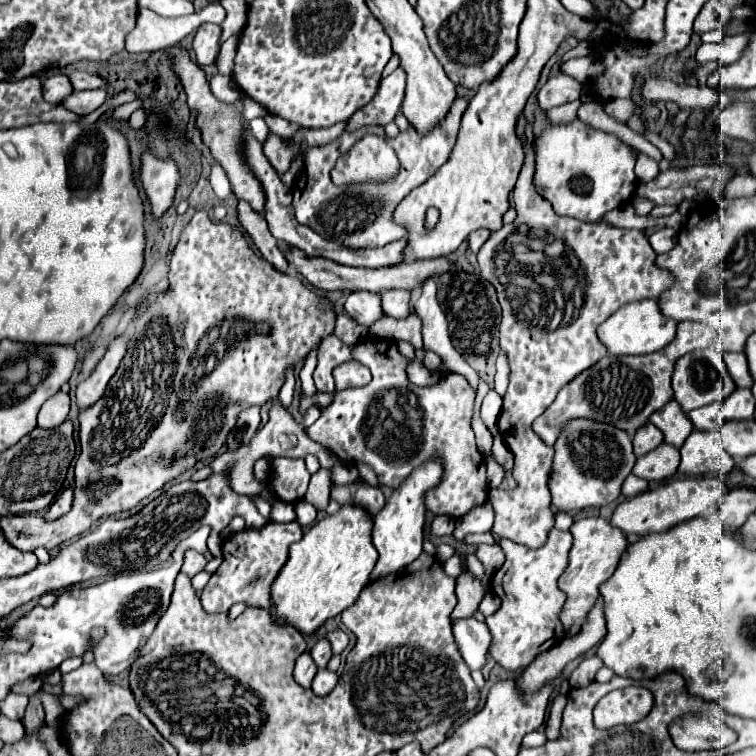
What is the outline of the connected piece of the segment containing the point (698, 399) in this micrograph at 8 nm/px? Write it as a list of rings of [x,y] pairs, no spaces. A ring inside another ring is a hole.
[[[706,348],[706,350],[694,350],[676,362],[676,368],[672,374],[672,388],[674,388],[674,398],[688,414],[694,408],[712,404],[716,400],[724,400],[736,390],[736,384],[728,372],[724,356],[714,348]]]

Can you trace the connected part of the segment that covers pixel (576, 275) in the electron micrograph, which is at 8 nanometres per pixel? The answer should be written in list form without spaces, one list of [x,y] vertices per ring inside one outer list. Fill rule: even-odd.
[[[526,144],[526,160],[520,170],[518,182],[512,190],[514,208],[518,212],[512,224],[502,226],[492,232],[486,244],[478,250],[480,276],[484,276],[490,284],[494,284],[498,292],[498,302],[502,306],[502,320],[499,326],[500,348],[508,356],[510,364],[510,382],[508,392],[504,396],[502,414],[498,426],[506,438],[508,448],[514,454],[514,480],[518,488],[502,490],[491,488],[488,501],[494,506],[495,520],[492,532],[500,538],[508,538],[516,544],[524,544],[528,548],[540,548],[550,528],[554,526],[554,512],[550,508],[550,492],[548,480],[552,472],[552,456],[554,450],[548,448],[530,428],[534,418],[538,418],[556,398],[558,390],[576,378],[580,372],[588,370],[600,358],[606,356],[604,344],[596,338],[596,328],[612,316],[620,306],[636,300],[658,298],[660,292],[670,288],[674,282],[672,274],[656,266],[656,252],[652,250],[648,236],[640,230],[616,228],[608,222],[586,224],[580,220],[558,216],[548,200],[544,200],[532,186],[532,170],[534,170],[534,152],[532,144]],[[556,318],[562,318],[560,326],[556,326]]]

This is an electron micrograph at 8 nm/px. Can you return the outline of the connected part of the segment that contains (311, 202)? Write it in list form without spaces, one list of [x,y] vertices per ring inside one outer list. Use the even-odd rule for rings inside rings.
[[[458,96],[454,100],[452,108],[448,110],[448,116],[444,116],[444,122],[434,126],[432,132],[428,132],[428,134],[418,134],[416,128],[410,124],[406,132],[400,132],[396,138],[388,138],[382,126],[368,126],[368,128],[360,128],[356,132],[344,132],[338,140],[334,140],[326,146],[316,146],[316,148],[304,150],[304,170],[292,186],[292,190],[294,190],[292,206],[296,212],[296,220],[300,224],[310,226],[326,240],[338,240],[340,244],[350,246],[350,248],[376,248],[376,246],[384,246],[388,242],[404,238],[408,232],[392,220],[392,212],[400,204],[400,200],[404,196],[408,196],[408,192],[412,192],[420,184],[424,184],[448,160],[448,156],[454,148],[456,134],[458,134],[460,120],[462,120],[466,106],[468,106],[468,98]],[[364,134],[380,134],[396,150],[396,156],[400,160],[400,172],[396,174],[396,178],[380,182],[380,184],[374,184],[374,182],[346,184],[346,186],[332,184],[330,170],[334,168],[342,150],[348,150]]]

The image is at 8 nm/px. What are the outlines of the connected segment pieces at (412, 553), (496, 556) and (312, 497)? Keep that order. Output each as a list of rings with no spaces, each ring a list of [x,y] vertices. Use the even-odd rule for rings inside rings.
[[[426,460],[392,492],[392,496],[386,500],[386,506],[374,516],[374,528],[372,528],[372,542],[380,554],[376,568],[372,572],[370,580],[378,580],[386,574],[398,572],[400,568],[412,564],[422,554],[424,544],[424,528],[426,528],[426,504],[424,496],[428,490],[432,490],[436,484],[440,484],[440,476],[444,474],[442,460]]]
[[[480,544],[476,556],[478,556],[478,560],[484,564],[486,572],[490,572],[490,574],[494,574],[496,568],[500,568],[500,566],[504,564],[504,558],[506,558],[504,552],[502,552],[502,548],[500,548],[498,544],[492,544],[492,546]]]
[[[320,468],[312,478],[310,478],[310,486],[308,492],[304,496],[306,502],[312,502],[316,506],[318,512],[324,512],[330,500],[330,490],[332,490],[332,482],[330,482],[330,470]]]

